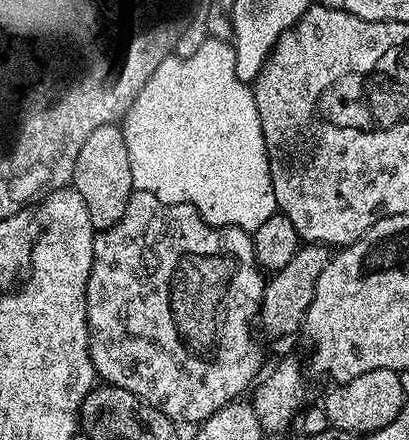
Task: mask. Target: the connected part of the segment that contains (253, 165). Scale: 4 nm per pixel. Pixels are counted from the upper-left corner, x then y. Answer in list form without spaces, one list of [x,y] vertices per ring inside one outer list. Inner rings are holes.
[[[208,39],[188,58],[174,55],[165,58],[157,67],[157,71],[153,71],[153,75],[147,80],[145,87],[141,87],[141,91],[137,95],[133,107],[127,112],[121,128],[125,135],[125,147],[129,147],[129,167],[133,171],[135,189],[149,191],[158,201],[164,201],[167,205],[176,205],[177,203],[191,205],[209,224],[216,227],[232,225],[238,229],[253,231],[257,227],[261,227],[261,223],[265,223],[265,219],[269,219],[276,213],[277,206],[275,204],[275,196],[273,195],[273,183],[271,182],[271,172],[269,171],[267,148],[265,147],[263,132],[261,131],[261,119],[257,115],[255,95],[252,86],[238,78],[237,71],[234,70],[234,48],[227,41],[226,43]]]

